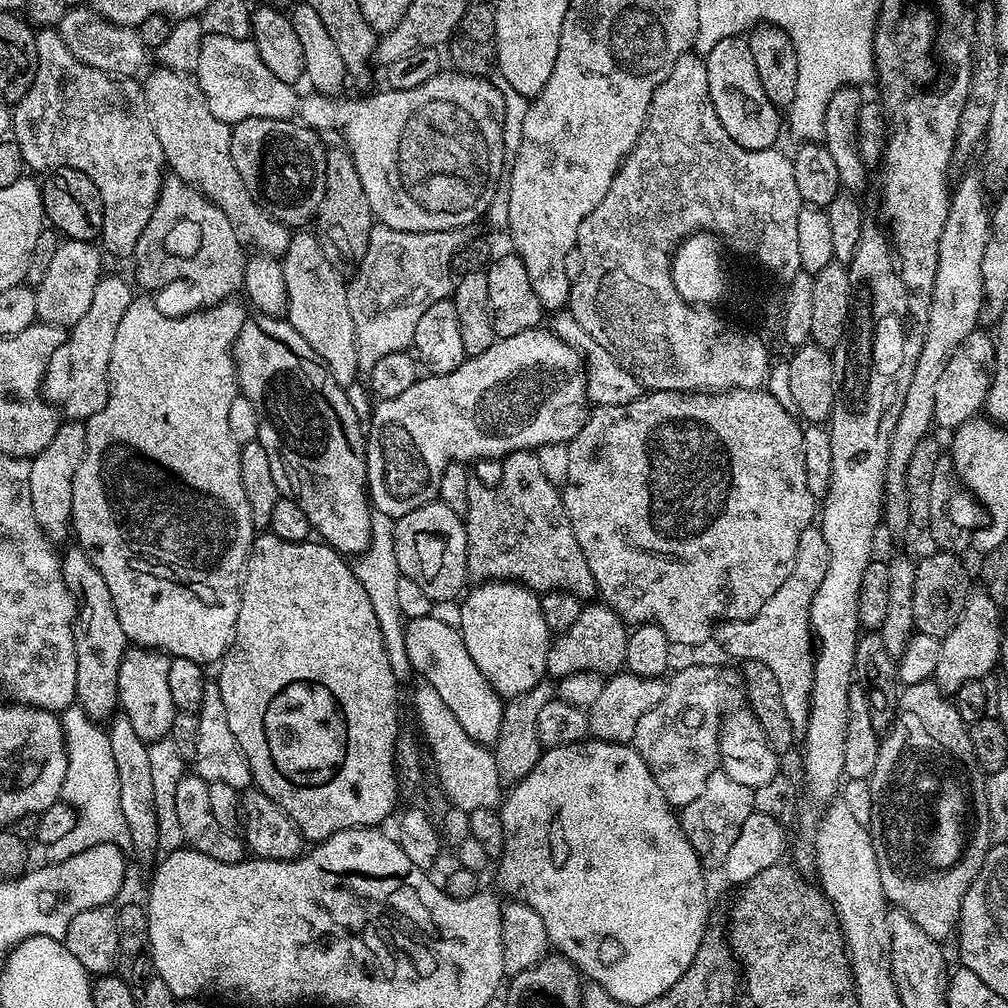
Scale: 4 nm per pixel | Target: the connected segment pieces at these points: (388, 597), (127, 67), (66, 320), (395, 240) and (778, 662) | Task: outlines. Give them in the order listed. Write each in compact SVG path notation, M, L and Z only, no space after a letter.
M382 512L373 515L368 548L355 557L354 571L358 582L362 582L362 590L366 590L366 598L370 598L370 606L374 606L374 614L378 617L378 630L382 630L382 642L386 646L386 659L390 661L390 670L394 670L397 685L404 686L408 679L413 679L414 673L410 666L410 657L406 654L405 621L398 610L398 578L401 574L398 558L394 558L395 529L393 517Z
M81 6L70 10L58 25L62 42L70 46L70 54L86 66L94 66L98 70L107 72L109 76L117 78L132 78L136 71L144 64L146 49L139 31L136 28L127 28L121 24L110 22L102 17L91 6Z
M65 239L54 250L54 258L46 270L46 278L35 285L36 318L39 323L53 324L68 330L73 324L90 310L90 301L94 298L94 290L102 278L100 272L101 249L95 243L86 240Z
M381 223L372 227L366 254L358 262L355 269L357 272L353 274L352 280L350 276L347 281L348 305L350 318L354 318L354 334L361 373L371 373L374 362L378 362L378 358L384 358L386 354L412 348L412 335L414 326L418 326L418 318L422 318L422 314L426 314L426 310L430 310L434 302L442 302L451 297L454 291L452 259L469 239L469 233L463 228L441 232L403 232Z
M819 526L802 530L802 538L798 538L798 554L794 558L794 570L790 570L790 578L778 586L778 591L749 620L729 620L717 624L714 633L714 644L717 644L728 656L737 656L740 662L753 660L762 662L778 678L778 690L782 690L782 707L786 710L786 718L790 720L793 733L803 733L808 725L810 714L810 686L812 685L812 657L814 655L814 637L810 626L810 602L822 586L822 578L826 578L826 562L830 562L830 554L826 550L826 538L822 538Z

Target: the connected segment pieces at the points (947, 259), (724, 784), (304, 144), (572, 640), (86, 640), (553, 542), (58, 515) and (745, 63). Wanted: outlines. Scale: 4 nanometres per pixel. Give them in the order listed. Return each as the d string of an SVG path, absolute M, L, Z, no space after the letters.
M964 176L951 189L946 214L946 226L942 226L942 238L938 238L938 270L934 274L934 290L930 302L930 314L926 334L922 342L922 354L918 354L918 366L914 366L914 378L906 390L906 402L902 402L902 414L898 414L898 426L890 438L890 454L884 475L882 520L892 528L908 528L910 502L906 494L906 466L910 466L910 454L914 454L918 442L934 428L934 389L942 379L946 362L962 346L971 332L977 331L984 311L984 283L982 282L982 253L986 250L990 231L990 200L984 193L984 184L976 176Z
M717 770L706 780L702 794L698 794L698 798L694 798L694 802L690 802L685 808L679 809L682 830L686 838L690 838L690 846L694 846L701 861L708 863L709 860L716 866L723 865L724 859L730 854L730 846L734 846L742 825L754 810L752 794L753 789L742 786L742 782L734 782L734 778Z
M246 118L242 122L231 125L232 137L230 138L230 154L234 158L234 166L238 170L238 174L242 174L242 182L246 186L246 190L258 201L269 214L280 221L282 224L295 226L303 220L311 221L315 217L318 206L322 202L322 194L326 194L326 154L328 148L326 144L320 141L321 133L317 129L310 128L306 124L297 122L295 119L275 120L274 118Z
M588 602L581 607L578 618L570 630L559 633L548 645L547 675L553 678L579 672L615 674L624 668L629 625L613 608L603 602Z
M72 546L68 553L63 553L60 569L66 582L66 590L76 601L76 618L72 621L74 654L78 666L76 704L86 710L92 720L104 722L117 711L120 703L118 666L122 666L122 658L130 641L124 636L122 622L118 622L118 614L110 598L110 589L106 586L106 578L98 574L98 566L90 562L84 549Z
M532 450L512 452L509 456L503 457L502 464L504 464L504 469L500 472L500 481L498 481L497 484L488 485L472 482L468 485L467 511L462 514L462 519L464 529L466 530L469 577L471 577L473 581L476 579L476 582L511 582L514 584L522 584L525 589L531 590L536 594L558 591L573 592L575 596L581 598L595 597L597 590L596 583L594 582L594 574L590 574L590 566L586 566L586 558L582 554L582 546L578 546L578 538L574 534L568 512L564 508L561 489L557 487L557 485L552 484L550 478L546 478L546 474L542 472L542 462L540 461L539 455Z
M68 420L50 438L50 446L30 460L30 506L34 506L34 518L42 534L54 546L73 535L72 511L74 510L74 474L86 450L86 427L81 421Z
M743 35L722 38L706 53L706 78L710 82L710 98L714 102L714 110L718 110L718 122L726 126L726 134L730 134L738 146L746 150L762 150L777 143L776 135L780 128L782 132L782 112L770 102L770 98L766 98L766 90L762 90L762 82L758 78L758 66L754 66L754 54L750 54L750 46Z

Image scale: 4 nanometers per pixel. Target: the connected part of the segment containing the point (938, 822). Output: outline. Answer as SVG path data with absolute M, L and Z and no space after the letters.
M927 680L926 682L909 684L900 692L896 717L887 732L883 733L880 749L878 750L878 762L874 762L874 770L868 780L870 797L873 802L873 813L870 814L867 827L872 833L874 854L878 854L878 874L882 878L884 898L889 905L895 906L899 911L906 913L917 926L922 930L926 930L926 934L930 934L930 938L934 938L938 942L944 942L944 939L951 932L953 935L960 919L960 911L962 910L962 902L966 898L966 890L970 890L974 878L980 873L980 867L986 858L992 840L990 814L986 806L986 790L984 789L986 776L975 760L974 746L971 745L968 731L969 725L962 722L955 703L945 693L941 692L940 687L935 682Z

